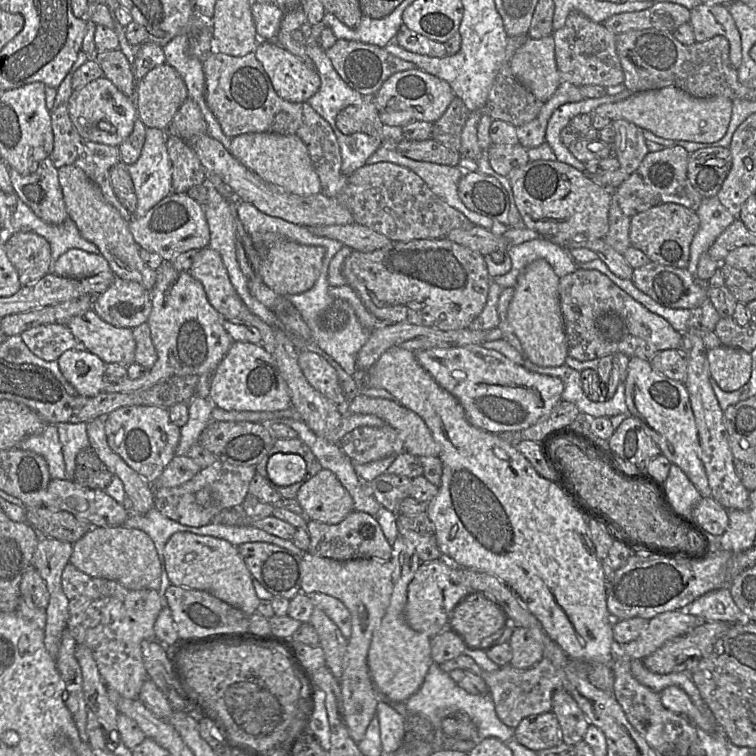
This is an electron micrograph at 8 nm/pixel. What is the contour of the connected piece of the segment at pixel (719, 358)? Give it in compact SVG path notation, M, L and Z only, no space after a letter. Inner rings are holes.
M720 346L706 352L712 380L725 392L734 392L748 383L752 372L751 354Z

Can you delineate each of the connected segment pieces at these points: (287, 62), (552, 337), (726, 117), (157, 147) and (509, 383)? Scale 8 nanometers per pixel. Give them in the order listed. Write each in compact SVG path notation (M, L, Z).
M260 40L254 54L282 99L307 102L319 90L321 79L315 65L306 65L275 41Z
M538 259L527 265L519 274L515 292L507 310L507 321L528 359L540 367L558 367L568 356L567 336L559 298L560 278L551 265Z
M677 87L633 93L628 98L598 106L595 115L610 120L627 120L641 129L669 140L684 140L697 143L716 142L727 132L732 115L733 100L723 97L697 98Z
M147 128L138 160L128 165L137 196L132 219L143 217L152 207L172 194L172 166L167 149L166 131Z
M482 345L431 348L415 354L433 379L457 398L467 421L490 433L522 431L547 416L562 400L564 384L560 378L529 371Z

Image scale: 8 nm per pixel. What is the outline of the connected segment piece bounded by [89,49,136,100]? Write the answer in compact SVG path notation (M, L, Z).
M121 50L97 52L94 57L89 59L97 61L103 70L103 76L134 100L136 88L135 64L131 65Z

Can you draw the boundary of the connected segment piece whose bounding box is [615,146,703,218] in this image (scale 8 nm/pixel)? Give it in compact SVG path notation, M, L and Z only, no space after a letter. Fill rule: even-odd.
M681 146L664 147L650 151L638 169L616 190L616 198L622 212L629 218L653 206L676 203L696 212L703 197L692 187L687 177L690 153Z

